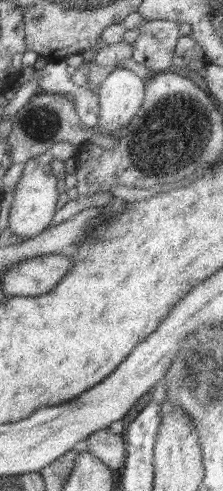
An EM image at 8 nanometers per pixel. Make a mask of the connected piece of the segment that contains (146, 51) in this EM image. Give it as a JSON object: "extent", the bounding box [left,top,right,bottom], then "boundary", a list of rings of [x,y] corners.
{"extent":[130,21,181,72],"boundary":[[[147,21],[141,35],[130,45],[131,58],[152,72],[172,68],[177,39],[181,36],[179,24],[170,21]]]}

